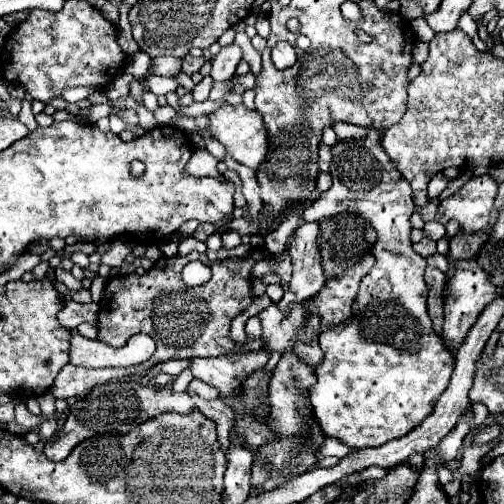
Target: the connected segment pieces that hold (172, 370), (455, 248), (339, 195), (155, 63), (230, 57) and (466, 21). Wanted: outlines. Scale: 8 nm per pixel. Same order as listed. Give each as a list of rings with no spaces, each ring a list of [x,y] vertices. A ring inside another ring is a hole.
[[[185,359],[185,361],[165,361],[165,363],[159,363],[159,365],[155,365],[153,369],[161,369],[161,371],[165,371],[165,373],[169,373],[169,375],[173,375],[173,377],[177,377],[183,369],[187,369],[191,365],[191,359]]]
[[[459,231],[457,237],[453,237],[449,241],[451,261],[475,259],[487,239],[489,239],[489,233],[483,233],[483,231],[481,233],[463,233],[463,231]]]
[[[369,129],[367,139],[339,141],[335,147],[331,147],[333,187],[303,213],[305,221],[321,221],[327,217],[337,217],[341,213],[357,213],[377,231],[377,243],[373,247],[375,265],[361,281],[351,319],[319,335],[319,345],[325,353],[325,359],[315,371],[317,383],[311,387],[313,411],[325,435],[335,437],[347,447],[355,449],[379,447],[415,429],[425,417],[433,413],[433,407],[441,393],[447,389],[451,373],[455,369],[453,353],[447,351],[443,339],[433,331],[431,319],[427,315],[427,285],[423,279],[427,263],[421,255],[413,251],[409,241],[409,217],[415,211],[411,185],[407,185],[407,181],[403,181],[403,177],[395,173],[395,167],[391,165],[391,161],[387,161],[387,153],[383,151],[379,141],[381,133]]]
[[[155,57],[151,59],[151,75],[173,77],[181,71],[181,59],[175,57]]]
[[[235,43],[223,47],[219,51],[219,55],[213,57],[213,61],[211,61],[211,65],[213,65],[211,67],[213,81],[227,81],[227,79],[231,79],[235,75],[235,69],[237,69],[239,61],[241,61],[241,49]]]
[[[467,12],[460,17],[458,27],[470,37],[474,37],[478,33],[478,25]]]

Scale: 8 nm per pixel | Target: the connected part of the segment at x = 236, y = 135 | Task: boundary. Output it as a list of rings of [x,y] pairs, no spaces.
[[[223,103],[217,111],[207,115],[207,131],[213,139],[223,143],[225,151],[241,165],[247,165],[251,169],[257,169],[263,157],[267,155],[267,131],[263,127],[263,119],[257,111],[249,111],[245,105],[229,105]]]

